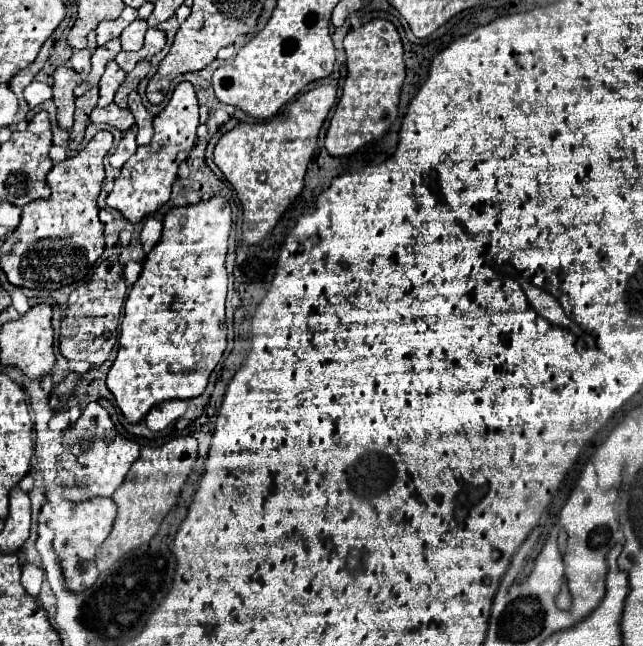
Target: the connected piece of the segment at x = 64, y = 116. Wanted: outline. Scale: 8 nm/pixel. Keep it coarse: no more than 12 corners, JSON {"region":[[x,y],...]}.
{"region":[[67,66],[53,74],[59,128],[73,126],[75,86],[81,76]]}

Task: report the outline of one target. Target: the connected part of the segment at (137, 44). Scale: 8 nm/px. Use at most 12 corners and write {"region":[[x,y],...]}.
{"region":[[135,20],[123,30],[123,50],[141,50],[147,28]]}

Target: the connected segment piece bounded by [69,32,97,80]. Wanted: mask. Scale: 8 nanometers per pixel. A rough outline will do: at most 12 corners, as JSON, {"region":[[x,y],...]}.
{"region":[[89,32],[87,48],[75,50],[71,64],[87,80],[91,56],[97,48],[95,32]]}

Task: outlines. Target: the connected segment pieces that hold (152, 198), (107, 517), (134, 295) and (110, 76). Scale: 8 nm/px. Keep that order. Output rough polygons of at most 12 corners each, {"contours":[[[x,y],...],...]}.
{"contours":[[[189,82],[153,118],[155,134],[123,164],[107,204],[133,224],[171,196],[195,146]],[[111,498],[47,500],[67,588],[99,576],[95,550],[117,516]],[[223,196],[171,208],[107,374],[129,424],[227,346]],[[115,60],[107,64],[99,82],[99,106],[113,102],[127,72]]]}

